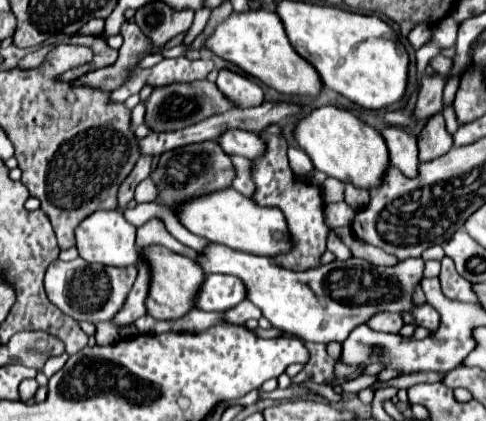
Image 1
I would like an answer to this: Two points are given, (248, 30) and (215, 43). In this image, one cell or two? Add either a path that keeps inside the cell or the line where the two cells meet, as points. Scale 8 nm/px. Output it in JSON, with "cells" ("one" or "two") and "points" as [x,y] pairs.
{"cells":"one","points":[[233,44]]}

